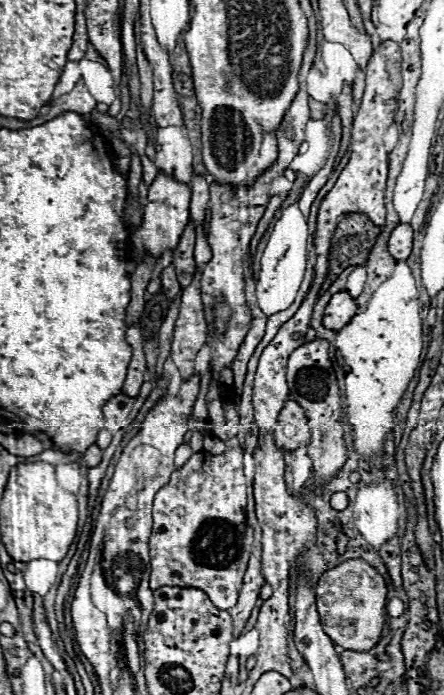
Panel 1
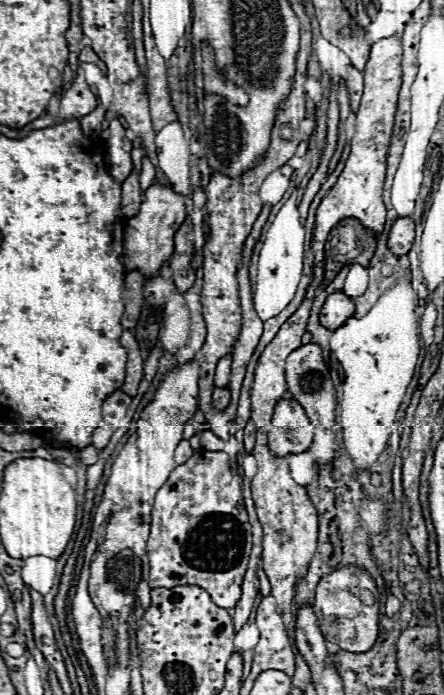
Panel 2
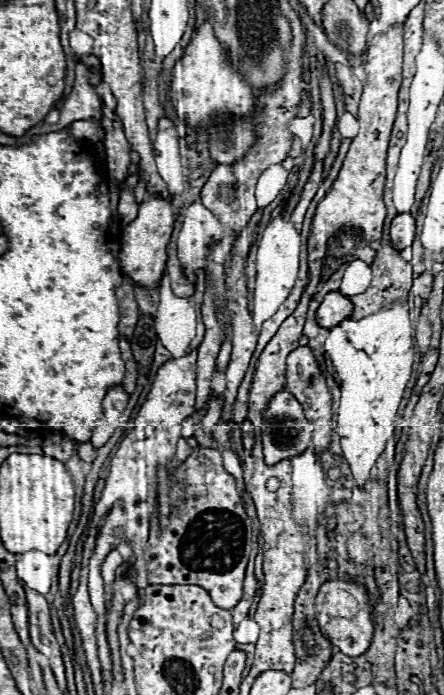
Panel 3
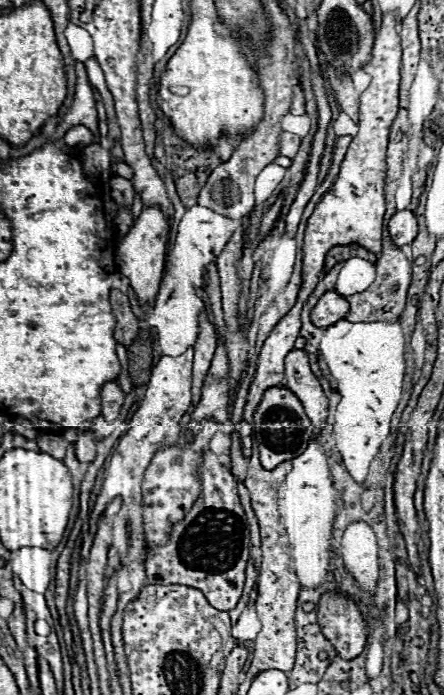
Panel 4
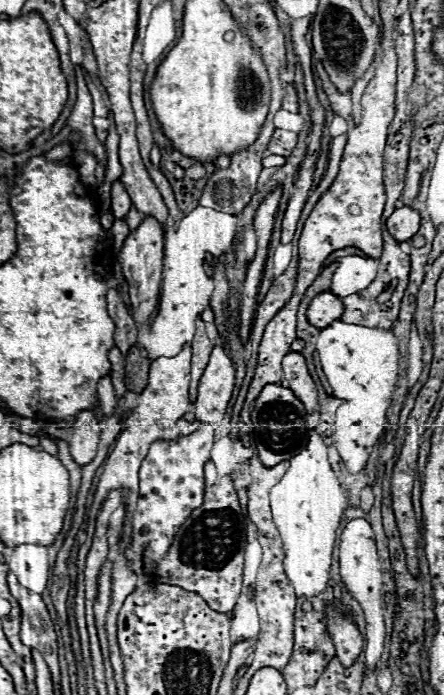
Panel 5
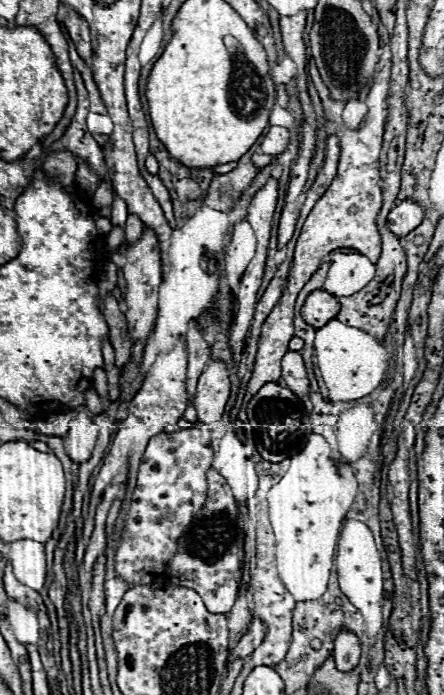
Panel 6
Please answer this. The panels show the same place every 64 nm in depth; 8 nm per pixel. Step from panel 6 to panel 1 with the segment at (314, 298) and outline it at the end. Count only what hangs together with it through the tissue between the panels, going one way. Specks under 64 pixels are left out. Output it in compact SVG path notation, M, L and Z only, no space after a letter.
M338 292L330 298L330 302L324 310L322 324L328 330L340 330L348 324L348 318L352 318L356 314L356 310L358 310L356 300L348 292Z

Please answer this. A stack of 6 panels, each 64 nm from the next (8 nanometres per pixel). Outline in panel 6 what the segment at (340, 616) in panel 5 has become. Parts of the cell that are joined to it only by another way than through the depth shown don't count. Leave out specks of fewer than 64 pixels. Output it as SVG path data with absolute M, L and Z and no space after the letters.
M342 630L334 640L334 662L340 672L354 670L360 660L360 642L350 630Z

